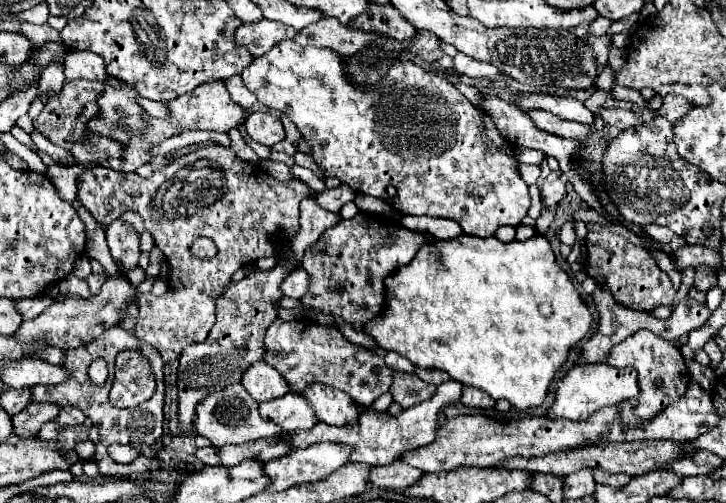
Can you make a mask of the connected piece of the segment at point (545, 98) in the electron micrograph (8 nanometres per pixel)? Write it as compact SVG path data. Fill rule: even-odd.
M527 94L525 98L521 98L521 102L517 104L521 110L531 110L531 108L541 108L547 110L551 114L557 114L565 120L575 120L581 122L585 126L593 124L593 112L585 108L585 104L581 104L575 98L567 98L567 96L549 96L549 94Z

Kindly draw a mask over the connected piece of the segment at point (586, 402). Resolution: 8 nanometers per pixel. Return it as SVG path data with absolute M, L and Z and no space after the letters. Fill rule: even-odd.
M579 364L571 368L571 372L557 384L555 402L547 416L551 418L567 418L567 420L585 420L595 410L603 406L621 404L623 400L635 398L639 394L637 370L633 368L615 368L609 364Z

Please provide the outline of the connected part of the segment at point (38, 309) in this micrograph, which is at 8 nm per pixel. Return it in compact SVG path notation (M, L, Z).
M37 296L37 298L23 298L17 300L17 310L21 310L25 320L37 318L43 310L47 310L55 300L51 296Z

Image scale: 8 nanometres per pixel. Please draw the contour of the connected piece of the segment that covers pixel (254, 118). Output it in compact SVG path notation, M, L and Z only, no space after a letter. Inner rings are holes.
M253 112L251 116L247 116L243 126L251 140L265 146L275 146L285 138L281 120L269 112Z

